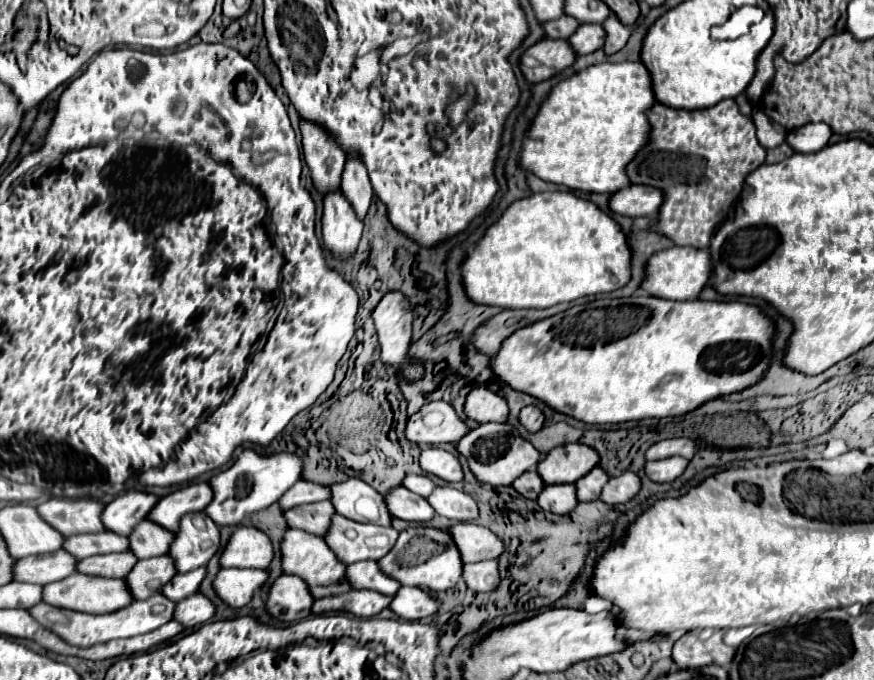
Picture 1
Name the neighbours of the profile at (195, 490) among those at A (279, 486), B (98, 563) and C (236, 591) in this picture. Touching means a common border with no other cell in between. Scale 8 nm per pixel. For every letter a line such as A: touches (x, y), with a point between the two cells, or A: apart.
A: touches (211, 495)
B: apart
C: apart

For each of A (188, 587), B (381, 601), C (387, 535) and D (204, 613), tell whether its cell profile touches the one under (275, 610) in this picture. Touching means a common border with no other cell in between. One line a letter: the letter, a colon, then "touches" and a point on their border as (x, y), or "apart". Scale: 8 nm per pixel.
A: apart
B: touches (310, 608)
C: apart
D: apart

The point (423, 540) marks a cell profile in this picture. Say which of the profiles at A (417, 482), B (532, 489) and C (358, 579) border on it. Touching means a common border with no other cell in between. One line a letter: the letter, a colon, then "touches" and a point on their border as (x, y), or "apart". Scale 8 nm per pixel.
A: apart
B: apart
C: touches (386, 574)

